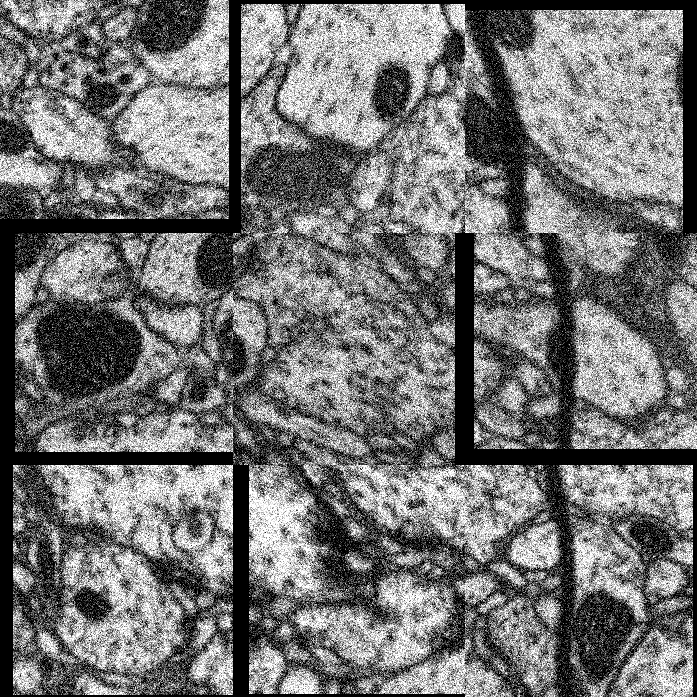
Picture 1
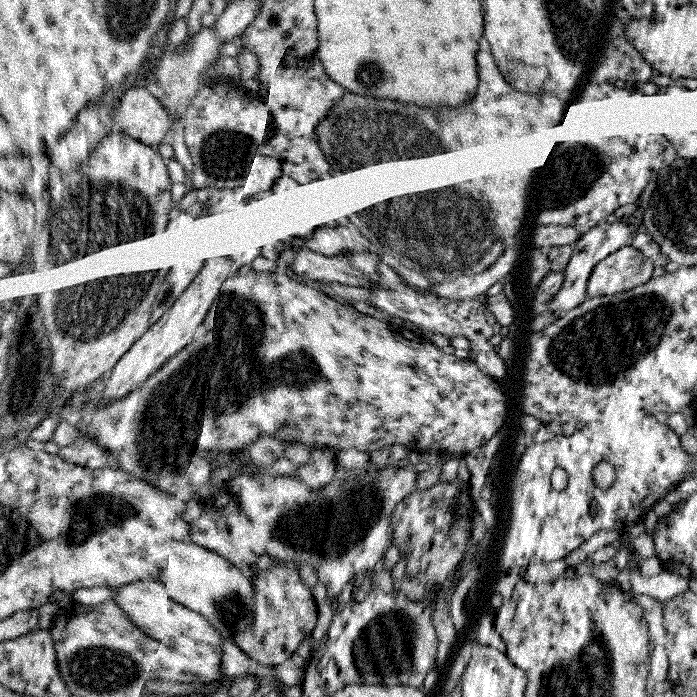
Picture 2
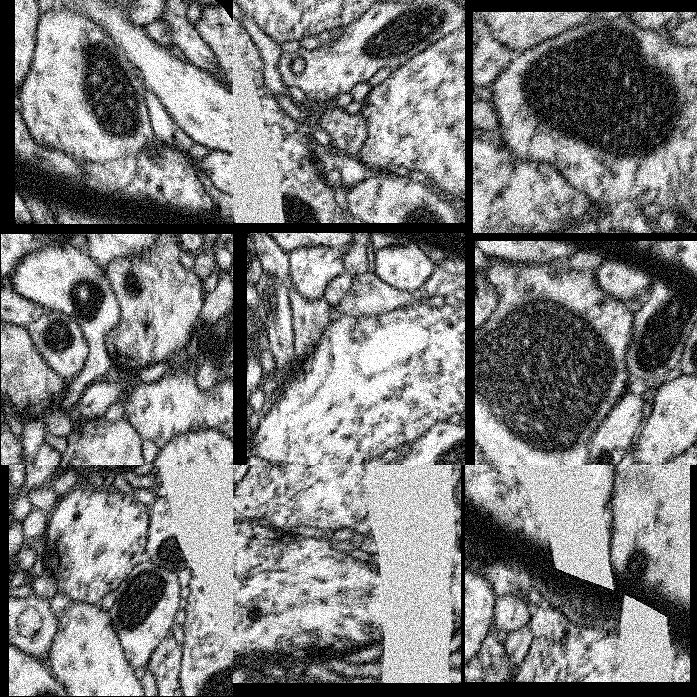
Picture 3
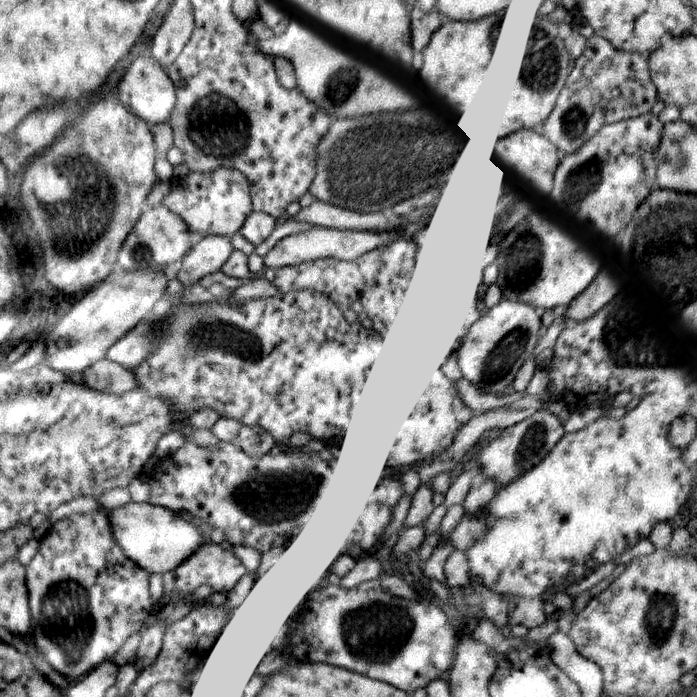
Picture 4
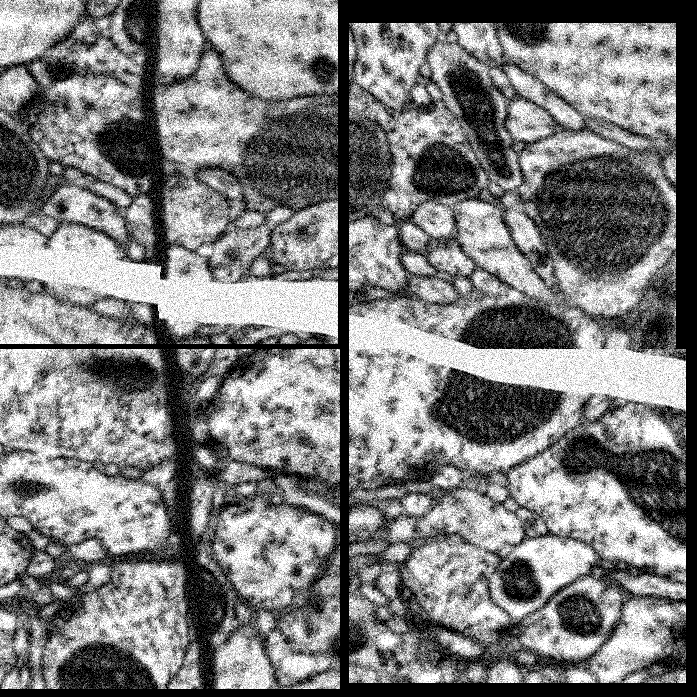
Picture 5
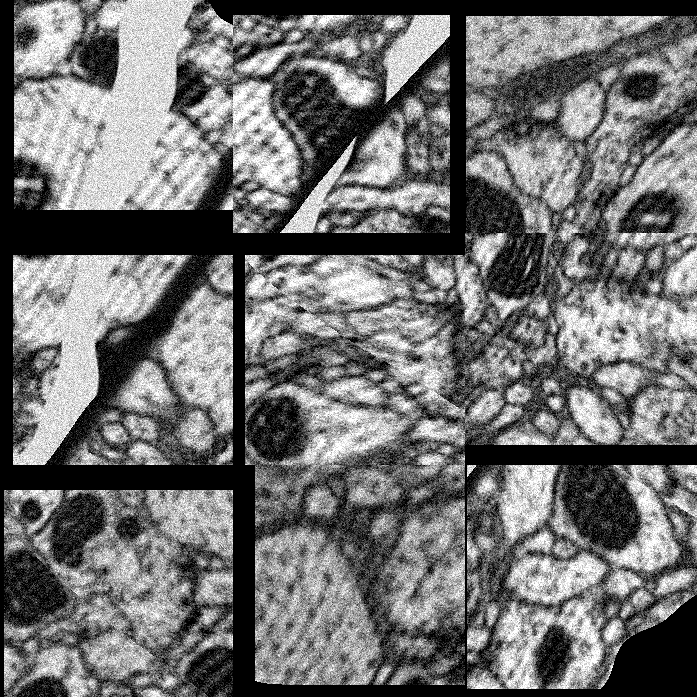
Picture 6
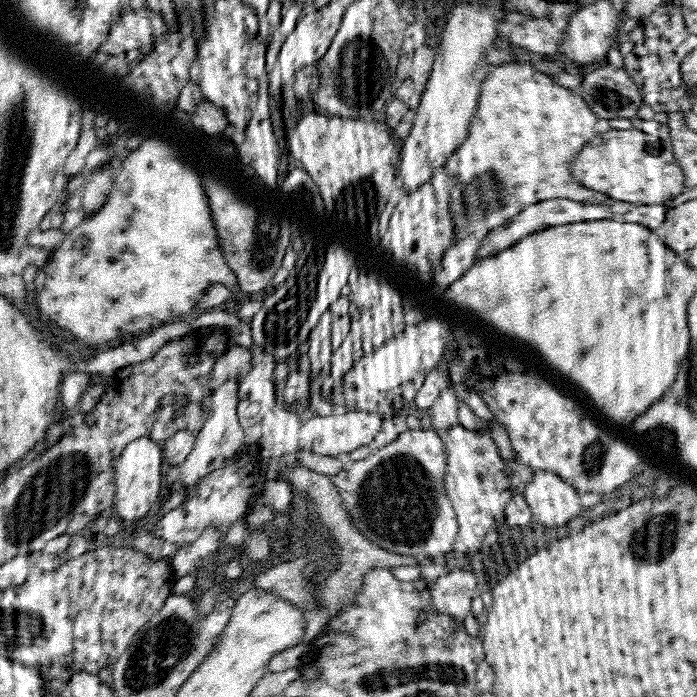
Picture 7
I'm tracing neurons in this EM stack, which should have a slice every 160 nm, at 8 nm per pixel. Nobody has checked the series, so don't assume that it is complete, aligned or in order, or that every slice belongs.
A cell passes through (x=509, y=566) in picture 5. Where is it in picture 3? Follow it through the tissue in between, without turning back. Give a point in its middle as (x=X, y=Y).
(x=63, y=280)

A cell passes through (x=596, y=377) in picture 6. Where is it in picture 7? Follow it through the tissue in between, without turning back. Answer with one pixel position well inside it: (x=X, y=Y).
(x=215, y=443)

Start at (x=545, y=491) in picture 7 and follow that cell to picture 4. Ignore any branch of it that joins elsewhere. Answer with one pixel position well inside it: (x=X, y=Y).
(x=145, y=91)

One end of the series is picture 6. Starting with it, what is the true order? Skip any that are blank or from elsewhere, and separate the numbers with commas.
6, 7, 1, 4, 2, 5, 3

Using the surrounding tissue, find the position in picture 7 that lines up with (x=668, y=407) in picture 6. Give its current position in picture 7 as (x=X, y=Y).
(x=212, y=409)

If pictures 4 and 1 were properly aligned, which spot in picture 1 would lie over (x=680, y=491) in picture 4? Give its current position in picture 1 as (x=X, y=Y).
(x=72, y=520)

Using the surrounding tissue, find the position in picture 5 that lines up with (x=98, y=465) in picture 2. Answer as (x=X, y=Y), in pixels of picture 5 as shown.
(x=564, y=416)

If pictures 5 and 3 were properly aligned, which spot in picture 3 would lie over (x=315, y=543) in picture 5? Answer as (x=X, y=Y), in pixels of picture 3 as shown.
(x=74, y=528)

